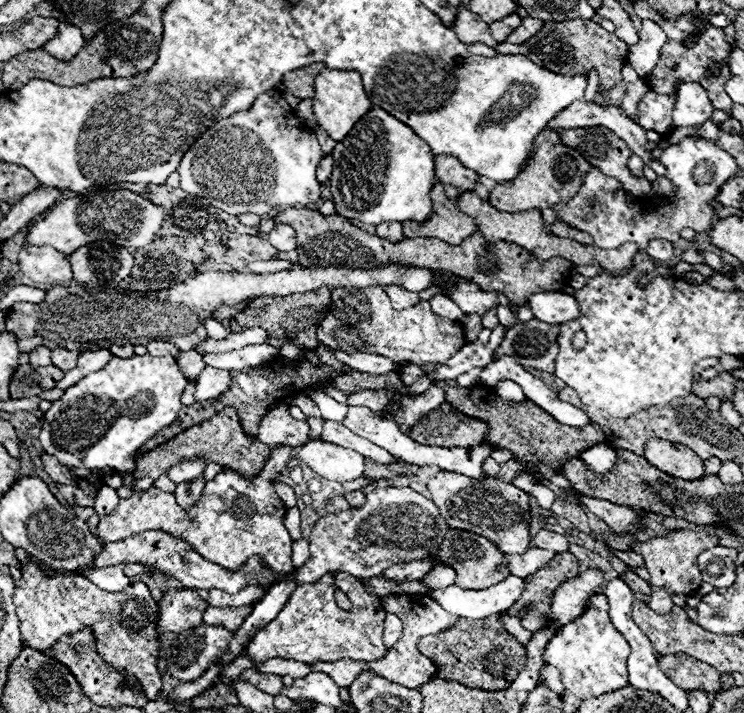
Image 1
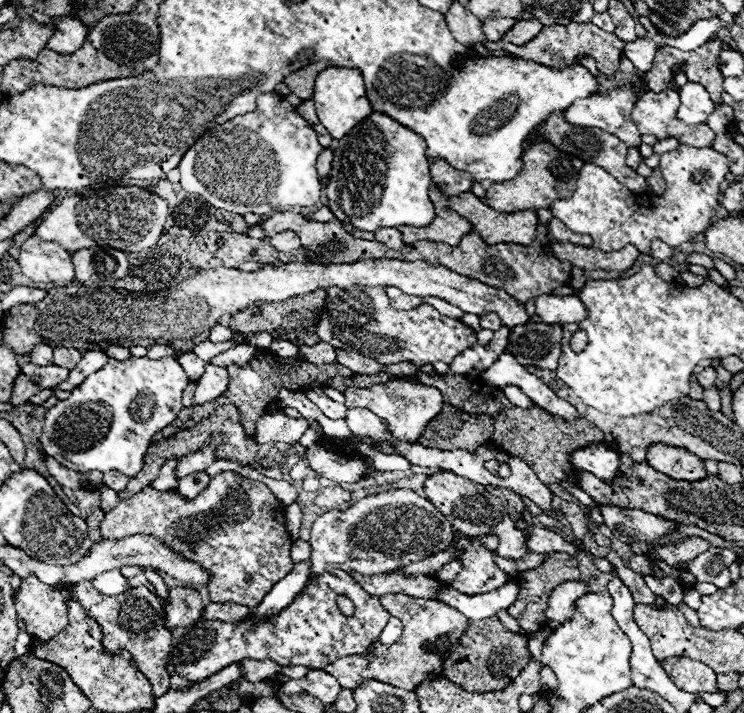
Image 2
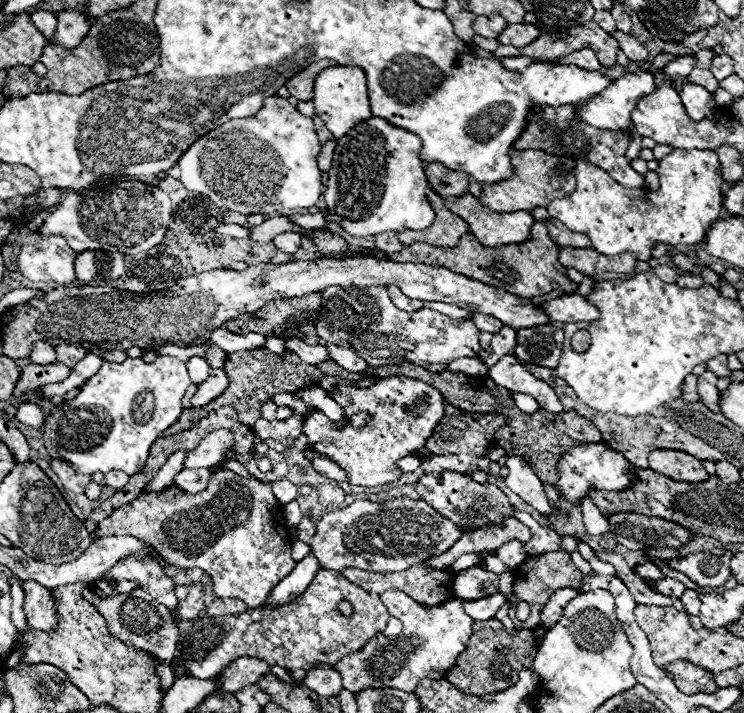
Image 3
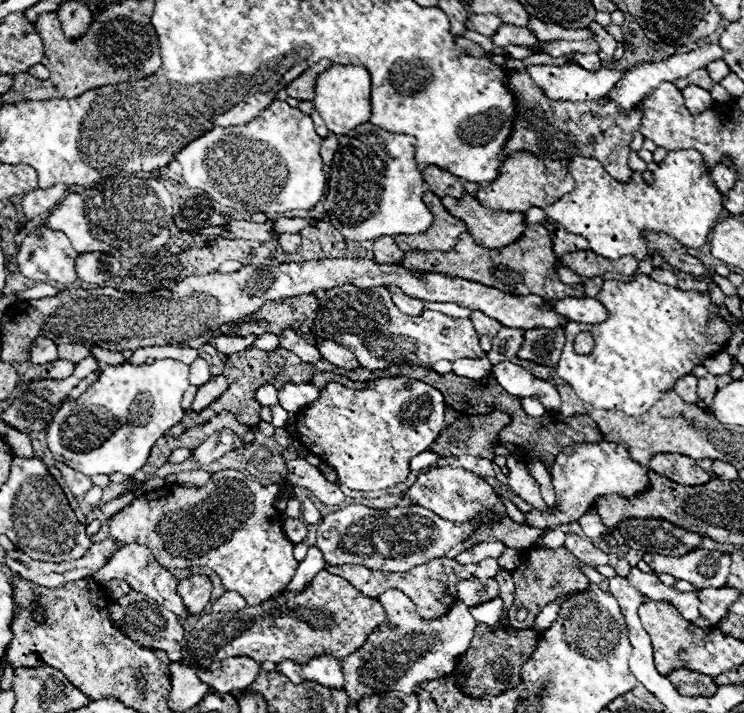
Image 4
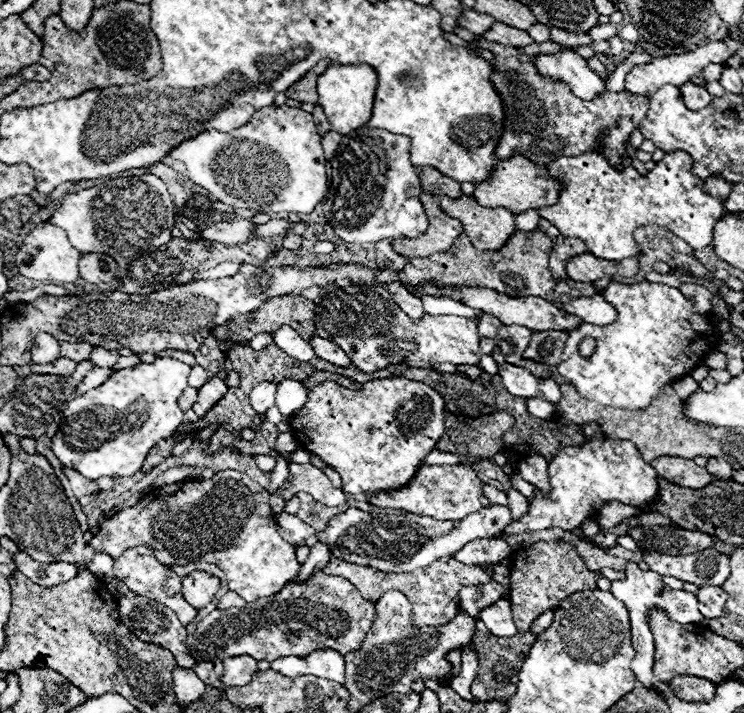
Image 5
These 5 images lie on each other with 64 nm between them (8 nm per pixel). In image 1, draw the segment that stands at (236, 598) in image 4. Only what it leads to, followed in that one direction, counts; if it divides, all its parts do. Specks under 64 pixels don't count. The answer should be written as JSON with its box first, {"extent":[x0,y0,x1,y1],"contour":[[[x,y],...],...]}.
{"extent":[204,606,252,630],"contour":[[[208,606],[204,612],[204,624],[222,624],[228,630],[238,630],[244,618],[252,612],[252,606],[246,608],[216,608]]]}

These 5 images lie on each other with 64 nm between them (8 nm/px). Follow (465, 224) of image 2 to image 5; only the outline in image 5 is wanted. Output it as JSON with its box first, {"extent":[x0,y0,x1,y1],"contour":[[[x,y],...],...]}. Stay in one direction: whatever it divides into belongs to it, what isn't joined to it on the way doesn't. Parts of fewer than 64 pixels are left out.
{"extent":[392,194,464,258],"contour":[[[422,194],[420,202],[424,204],[424,210],[428,212],[432,224],[428,226],[428,232],[416,240],[392,240],[394,252],[404,258],[426,258],[434,252],[448,252],[454,240],[464,232],[460,220],[450,218],[440,210],[436,196]]]}

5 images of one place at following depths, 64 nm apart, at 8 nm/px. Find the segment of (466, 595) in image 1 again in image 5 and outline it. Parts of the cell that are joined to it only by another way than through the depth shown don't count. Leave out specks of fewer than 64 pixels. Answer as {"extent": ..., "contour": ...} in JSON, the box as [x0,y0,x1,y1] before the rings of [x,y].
{"extent":[480,600,518,638],"contour":[[[498,600],[490,608],[482,610],[480,620],[488,628],[488,632],[492,636],[496,636],[496,638],[510,638],[510,636],[514,636],[518,632],[508,600]]]}

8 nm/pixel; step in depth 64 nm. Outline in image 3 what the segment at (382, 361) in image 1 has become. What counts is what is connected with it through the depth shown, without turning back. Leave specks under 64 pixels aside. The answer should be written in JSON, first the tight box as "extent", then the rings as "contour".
{"extent":[326,344,368,372],"contour":[[[326,344],[326,350],[328,350],[330,360],[334,360],[338,366],[346,368],[348,372],[364,372],[368,368],[368,364],[362,358],[358,358],[354,352],[350,352],[348,348],[340,348],[336,344]]]}

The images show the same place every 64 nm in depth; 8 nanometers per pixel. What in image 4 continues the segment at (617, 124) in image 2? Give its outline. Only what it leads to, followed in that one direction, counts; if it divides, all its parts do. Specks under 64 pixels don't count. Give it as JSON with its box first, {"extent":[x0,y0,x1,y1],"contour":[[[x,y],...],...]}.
{"extent":[608,44,724,110],"contour":[[[706,44],[702,48],[696,48],[688,54],[674,54],[674,56],[668,56],[664,60],[658,60],[658,62],[642,62],[642,64],[636,64],[634,68],[630,68],[624,78],[616,84],[616,88],[612,92],[608,92],[608,98],[616,100],[616,104],[620,104],[620,108],[628,110],[632,108],[634,104],[638,104],[640,100],[644,100],[644,96],[650,96],[660,82],[668,80],[668,82],[676,82],[678,78],[686,78],[690,72],[698,70],[698,68],[704,68],[708,62],[712,60],[722,60],[724,58],[724,50],[720,44]]]}

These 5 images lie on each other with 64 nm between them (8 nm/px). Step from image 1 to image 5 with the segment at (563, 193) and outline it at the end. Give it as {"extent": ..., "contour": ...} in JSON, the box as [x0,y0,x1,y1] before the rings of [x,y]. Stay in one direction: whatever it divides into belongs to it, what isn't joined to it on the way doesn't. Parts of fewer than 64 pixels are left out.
{"extent":[472,154,558,214],"contour":[[[516,154],[508,160],[498,160],[496,168],[492,170],[492,176],[484,180],[484,184],[476,184],[472,196],[476,202],[484,208],[506,208],[512,214],[522,214],[526,210],[538,210],[556,204],[558,200],[558,184],[550,180],[546,166],[538,166],[524,156]]]}

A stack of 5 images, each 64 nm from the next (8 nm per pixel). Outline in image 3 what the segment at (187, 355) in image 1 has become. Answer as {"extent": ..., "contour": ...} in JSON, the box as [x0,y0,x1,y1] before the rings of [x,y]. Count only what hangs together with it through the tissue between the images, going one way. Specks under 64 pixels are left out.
{"extent":[186,356,210,384],"contour":[[[200,356],[190,358],[190,360],[186,362],[186,366],[188,366],[190,380],[192,380],[194,384],[202,384],[202,382],[208,378],[208,374],[210,374],[210,366],[208,366],[206,360],[200,358]]]}

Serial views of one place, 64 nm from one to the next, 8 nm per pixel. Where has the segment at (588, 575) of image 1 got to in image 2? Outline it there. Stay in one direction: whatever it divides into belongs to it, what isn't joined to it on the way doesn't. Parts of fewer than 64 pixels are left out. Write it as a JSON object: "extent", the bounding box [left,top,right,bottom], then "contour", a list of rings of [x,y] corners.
{"extent":[546,582,586,628],"contour":[[[564,582],[560,584],[550,600],[548,600],[548,610],[546,610],[546,626],[556,628],[564,620],[568,620],[574,612],[574,600],[582,598],[586,594],[584,582]]]}

